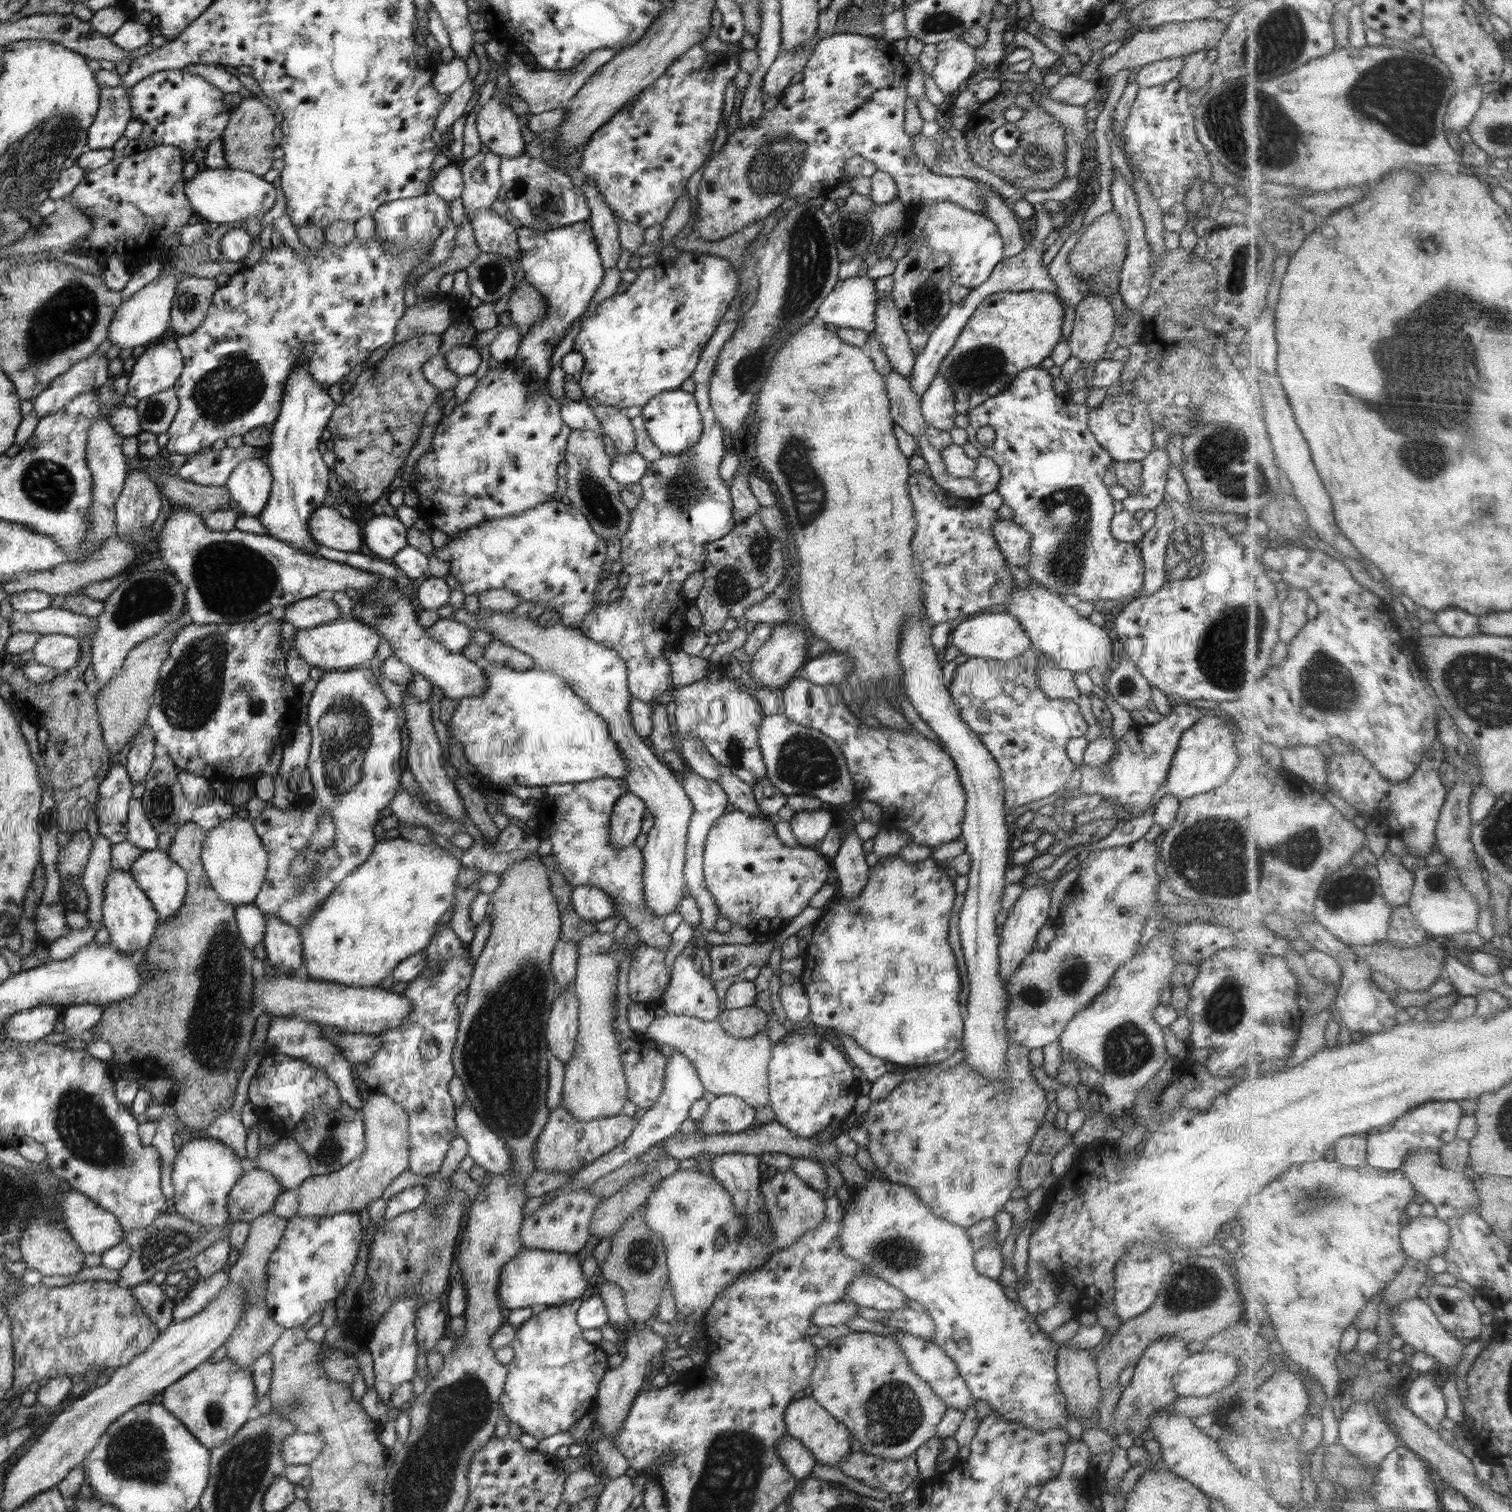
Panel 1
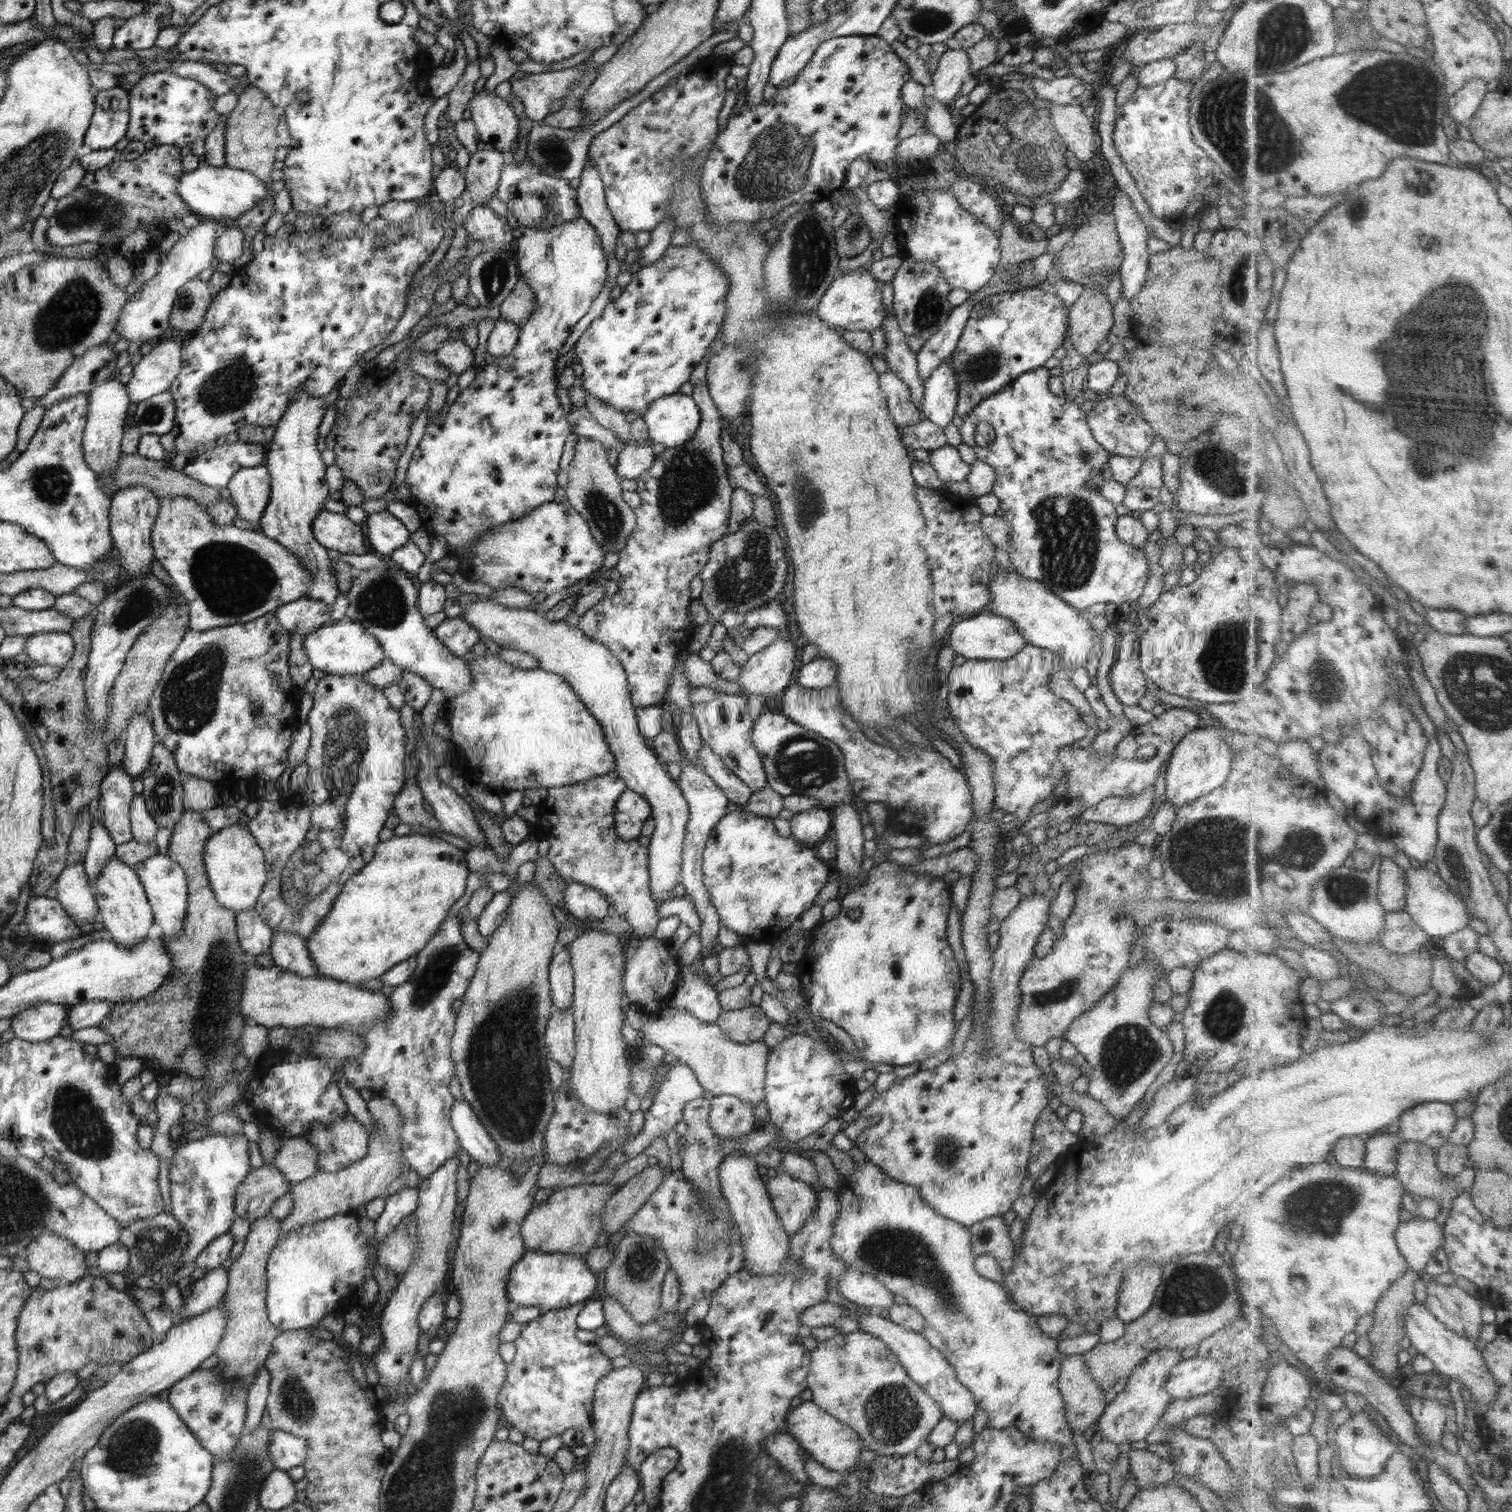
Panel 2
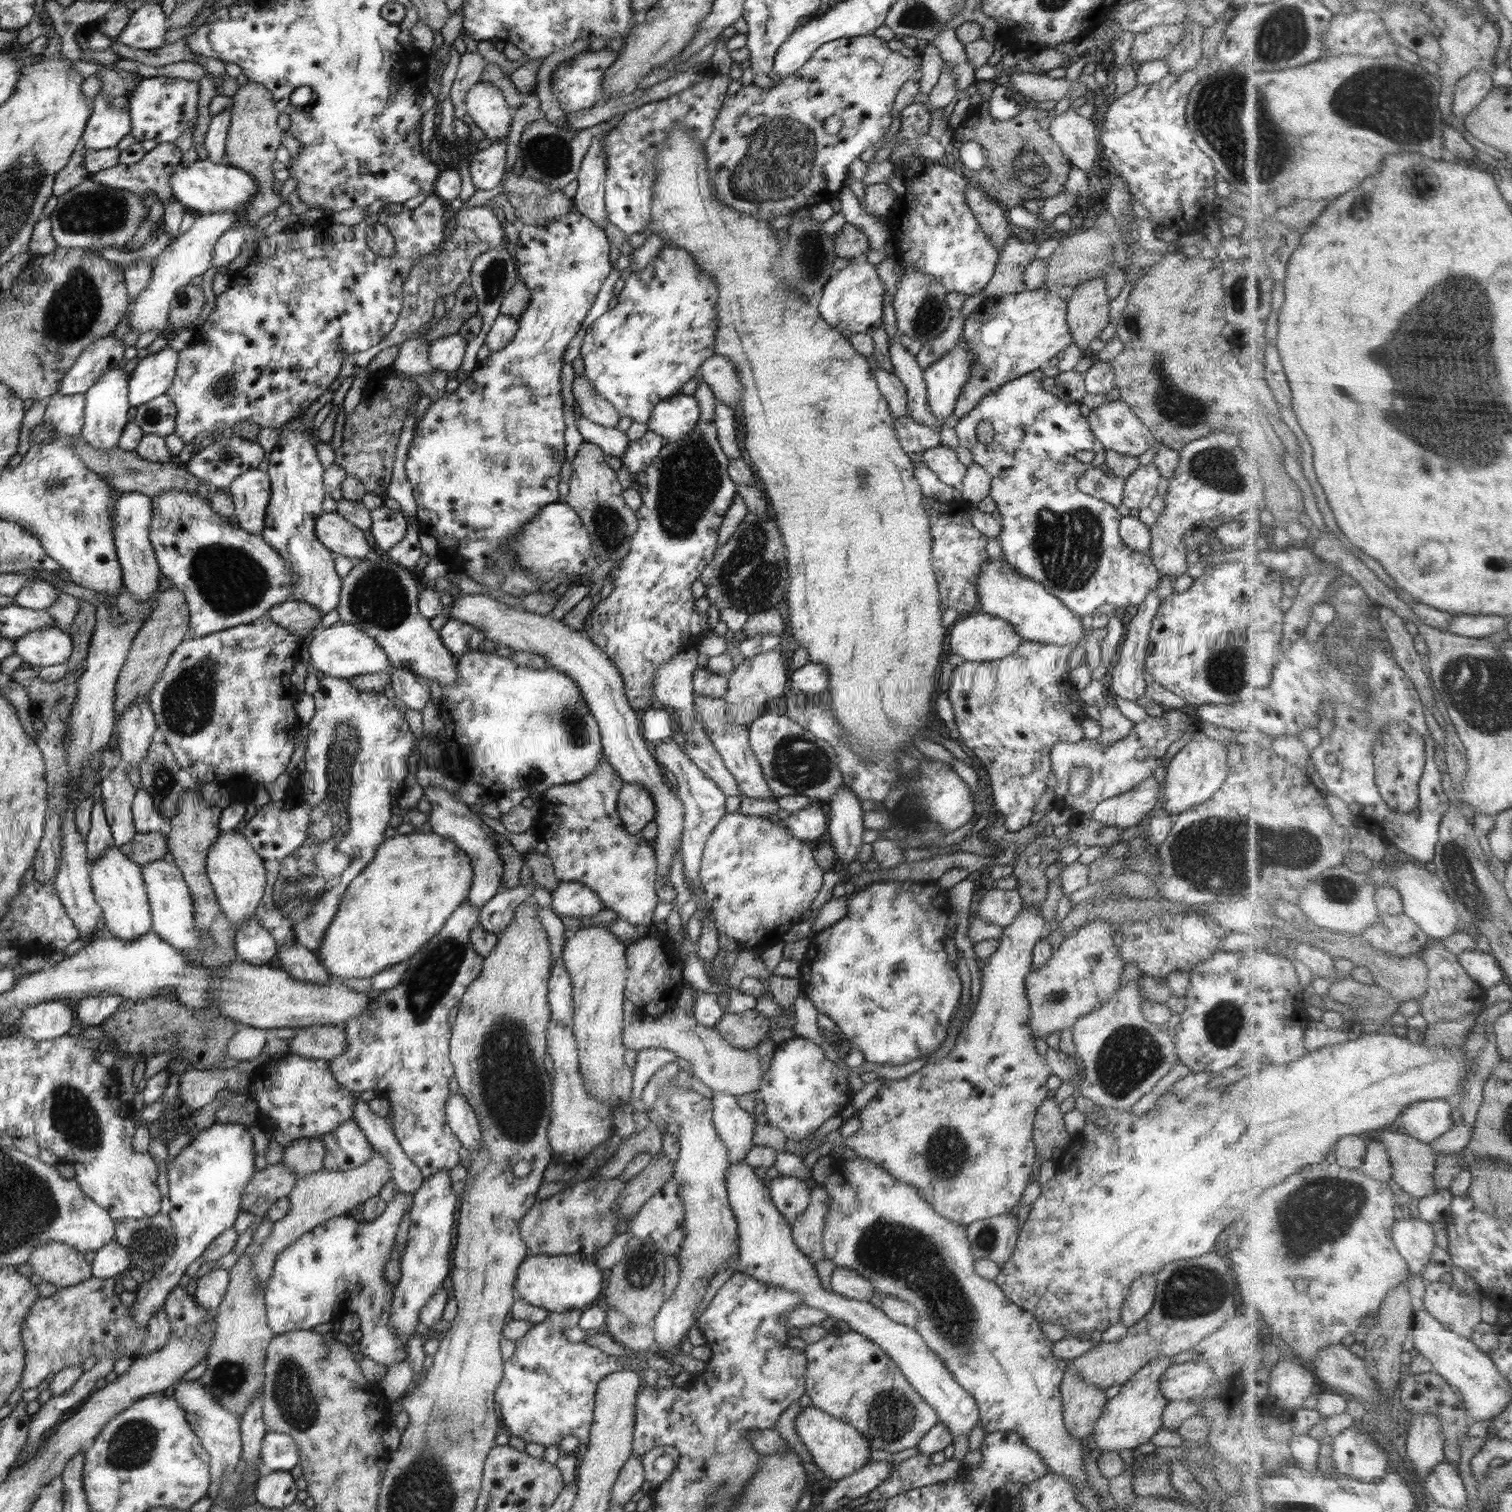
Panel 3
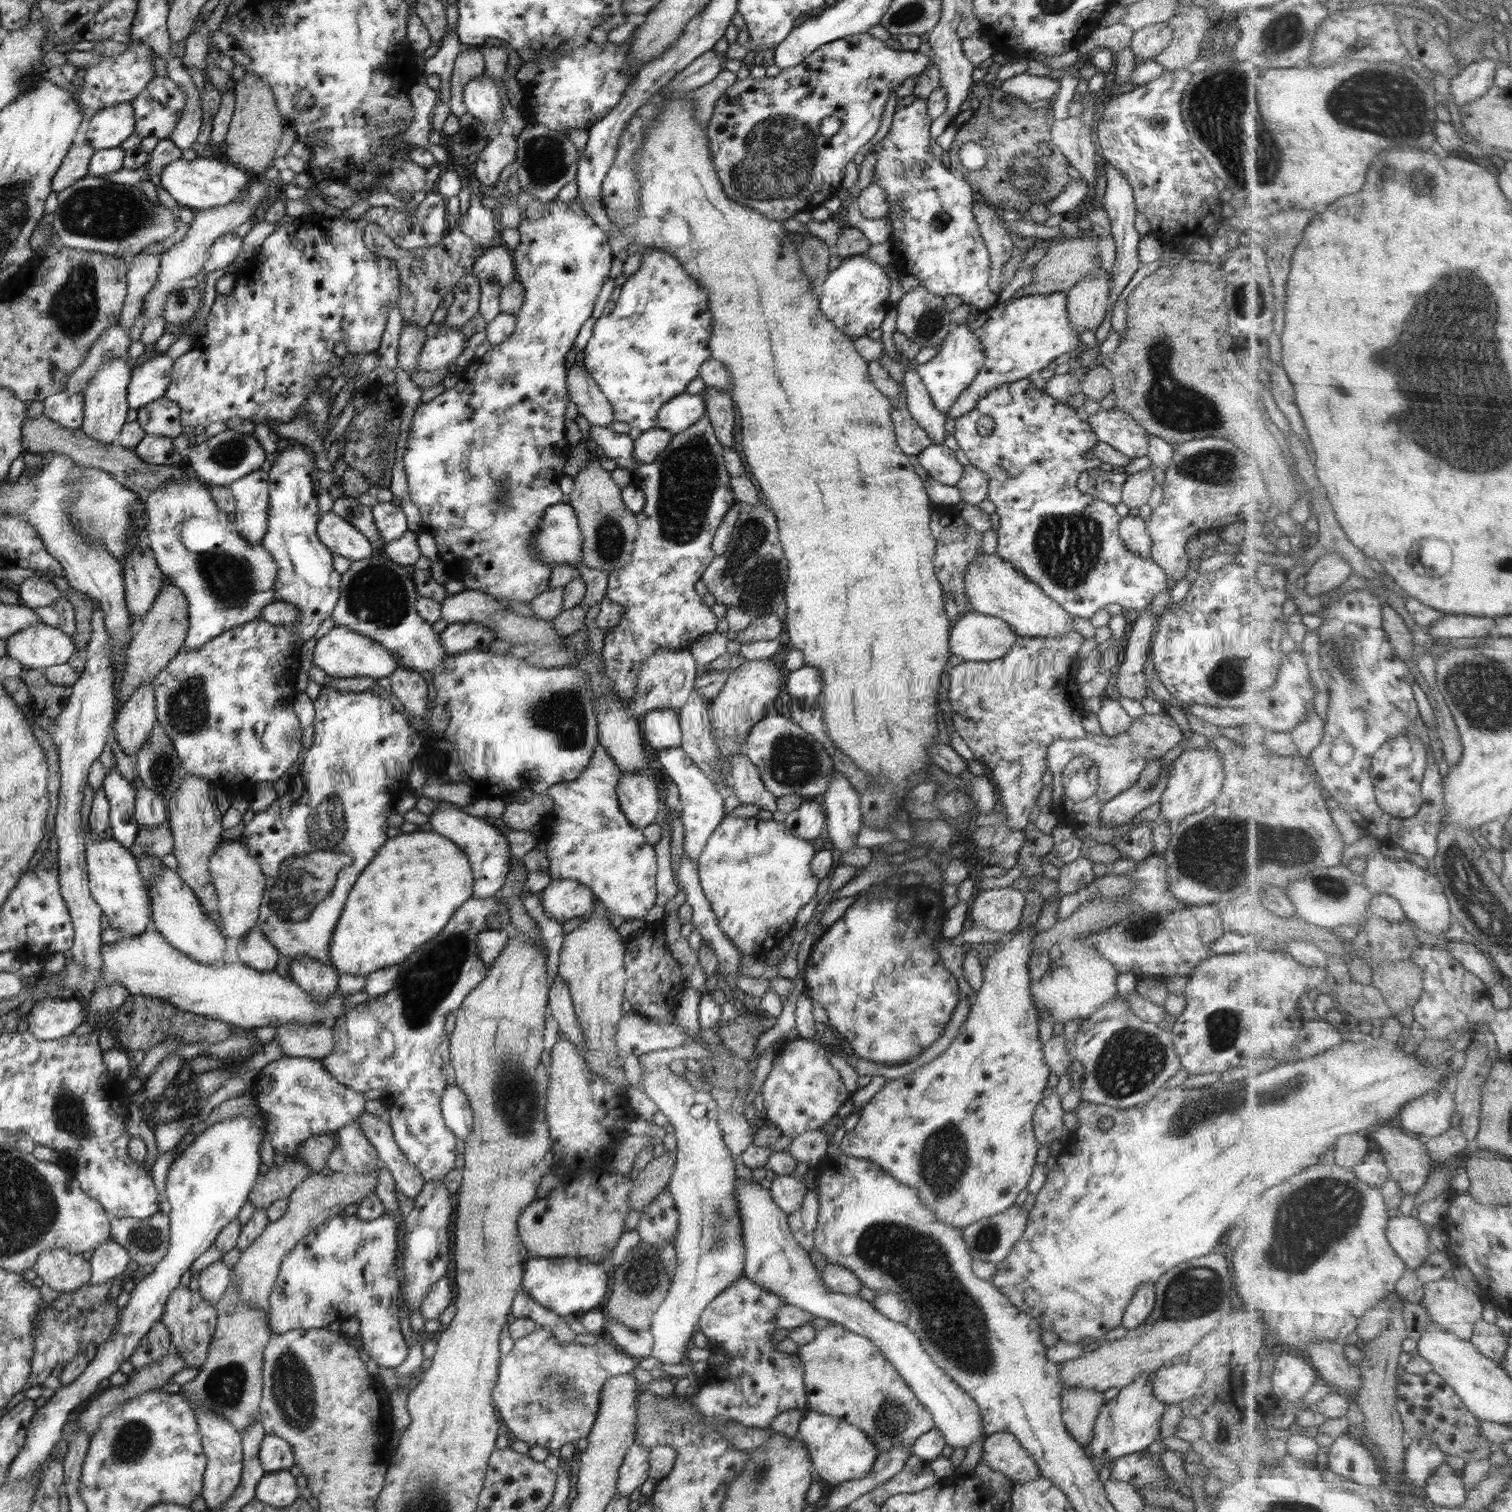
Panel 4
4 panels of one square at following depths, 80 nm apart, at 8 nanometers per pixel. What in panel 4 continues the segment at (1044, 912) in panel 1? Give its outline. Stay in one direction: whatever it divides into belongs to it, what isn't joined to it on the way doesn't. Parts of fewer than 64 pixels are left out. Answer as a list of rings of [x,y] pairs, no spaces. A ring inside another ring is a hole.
[[[1028,926],[1023,931],[1014,930],[1002,940],[1002,945],[995,949],[995,952],[987,958],[986,966],[983,966],[982,986],[978,992],[975,992],[968,1017],[959,1028],[958,1035],[952,1040],[948,1049],[912,1073],[897,1079],[887,1079],[882,1089],[860,1109],[860,1120],[856,1127],[848,1131],[840,1142],[840,1149],[844,1155],[868,1160],[882,1167],[892,1178],[904,1186],[916,1190],[921,1203],[928,1207],[938,1220],[956,1228],[964,1229],[982,1218],[1000,1214],[1014,1206],[1020,1192],[1028,1187],[1032,1169],[1037,1164],[1036,1157],[1040,1142],[1034,1134],[1033,1115],[1038,1103],[1049,1092],[1048,1076],[1052,1074],[1051,1068],[1043,1057],[1043,1044],[1039,1039],[1040,1019],[1030,992],[1029,959],[1031,948],[1029,946],[1031,946],[1032,939],[1038,934],[1039,932],[1036,932],[1034,927]]]

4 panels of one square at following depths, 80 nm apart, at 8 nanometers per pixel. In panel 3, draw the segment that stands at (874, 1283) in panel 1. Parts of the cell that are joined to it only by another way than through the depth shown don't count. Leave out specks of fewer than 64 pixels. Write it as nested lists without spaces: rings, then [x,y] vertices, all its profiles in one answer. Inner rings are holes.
[[[842,1267],[834,1269],[831,1285],[834,1293],[864,1302],[871,1302],[875,1290],[875,1286],[869,1278]]]

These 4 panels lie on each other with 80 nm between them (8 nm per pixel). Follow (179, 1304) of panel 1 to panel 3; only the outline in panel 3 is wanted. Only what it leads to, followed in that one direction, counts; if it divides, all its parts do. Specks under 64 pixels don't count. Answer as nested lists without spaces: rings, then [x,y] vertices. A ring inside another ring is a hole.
[[[213,1268],[203,1277],[200,1277],[196,1283],[196,1291],[193,1294],[195,1301],[202,1307],[208,1310],[215,1310],[217,1306],[222,1302],[223,1296],[227,1291],[229,1283],[229,1271],[222,1268]]]

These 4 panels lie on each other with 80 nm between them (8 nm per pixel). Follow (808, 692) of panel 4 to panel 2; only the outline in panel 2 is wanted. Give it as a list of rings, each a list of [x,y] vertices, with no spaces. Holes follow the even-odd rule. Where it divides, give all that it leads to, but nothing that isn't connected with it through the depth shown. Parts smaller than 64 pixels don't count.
[[[817,658],[799,666],[793,682],[811,689],[833,686],[836,684],[836,666],[832,660]]]

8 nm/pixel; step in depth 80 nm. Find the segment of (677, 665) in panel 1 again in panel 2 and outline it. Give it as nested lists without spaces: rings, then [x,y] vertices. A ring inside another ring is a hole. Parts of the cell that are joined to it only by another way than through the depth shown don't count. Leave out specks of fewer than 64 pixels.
[[[690,653],[684,658],[684,671],[692,687],[712,687],[724,694],[736,695],[736,684],[718,677],[710,662],[704,662],[698,653]]]

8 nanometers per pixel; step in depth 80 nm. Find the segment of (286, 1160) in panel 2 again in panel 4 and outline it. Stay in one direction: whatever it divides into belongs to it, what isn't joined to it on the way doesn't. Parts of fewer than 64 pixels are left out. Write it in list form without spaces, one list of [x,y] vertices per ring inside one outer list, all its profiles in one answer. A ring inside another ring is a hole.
[[[336,1132],[308,1138],[292,1158],[302,1159],[312,1173],[320,1173],[326,1168],[327,1157],[336,1148],[337,1142]]]

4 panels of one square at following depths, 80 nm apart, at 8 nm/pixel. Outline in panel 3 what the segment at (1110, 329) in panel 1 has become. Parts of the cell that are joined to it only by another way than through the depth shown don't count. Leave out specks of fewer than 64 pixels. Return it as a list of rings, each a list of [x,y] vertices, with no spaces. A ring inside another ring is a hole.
[[[1104,277],[1074,287],[1067,300],[1067,323],[1073,343],[1088,354],[1088,345],[1108,326],[1111,299],[1106,295]]]

